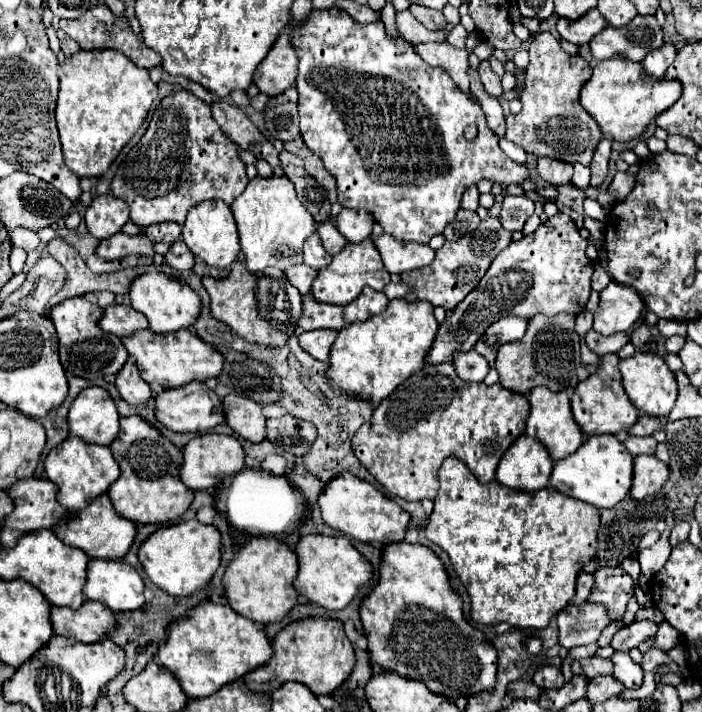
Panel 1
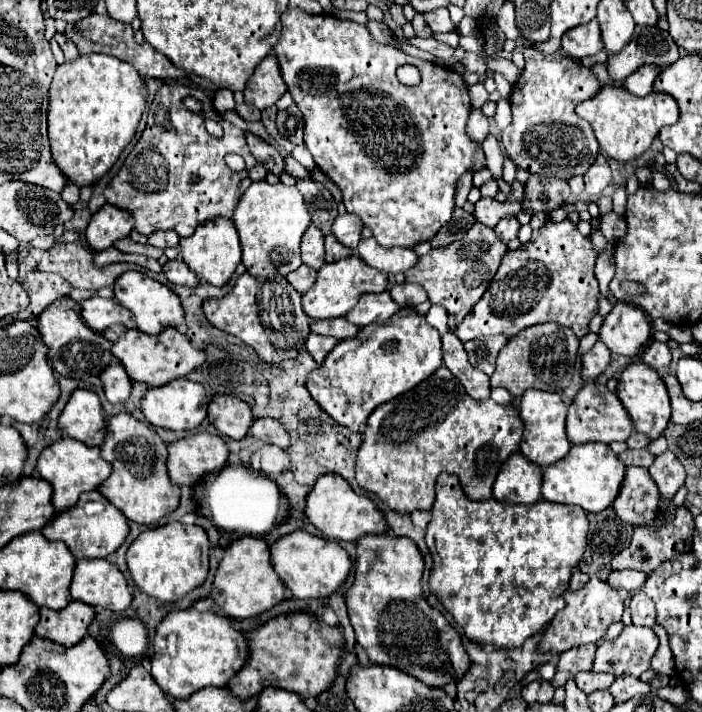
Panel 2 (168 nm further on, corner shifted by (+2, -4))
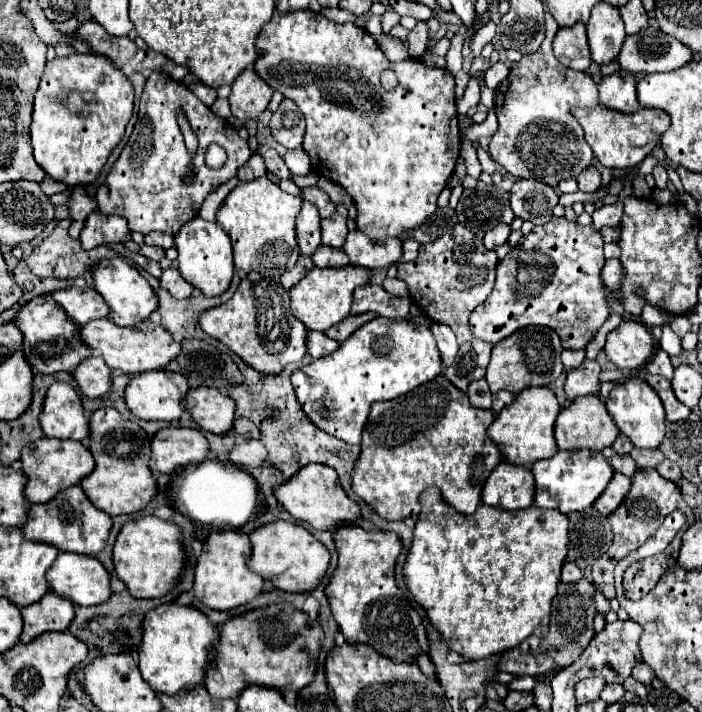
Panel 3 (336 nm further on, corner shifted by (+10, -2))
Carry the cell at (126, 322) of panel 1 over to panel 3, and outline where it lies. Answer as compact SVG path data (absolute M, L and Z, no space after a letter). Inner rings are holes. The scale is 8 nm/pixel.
M70 287L62 291L54 291L52 297L64 307L66 315L78 323L86 325L94 319L108 319L110 307L106 307L106 301L100 293L92 287Z

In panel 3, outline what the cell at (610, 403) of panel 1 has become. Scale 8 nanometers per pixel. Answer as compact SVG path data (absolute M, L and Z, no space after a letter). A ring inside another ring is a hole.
M586 395L586 397L576 397L574 401L566 403L556 419L556 429L554 437L558 441L558 449L592 449L592 451L602 451L604 447L610 447L616 437L620 435L618 427L614 425L604 401L598 395Z

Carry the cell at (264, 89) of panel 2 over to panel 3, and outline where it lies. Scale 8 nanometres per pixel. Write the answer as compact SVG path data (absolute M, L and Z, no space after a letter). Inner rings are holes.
M252 67L244 69L240 77L232 83L232 93L228 97L232 115L246 123L248 119L256 119L270 103L272 99L272 89L254 73Z

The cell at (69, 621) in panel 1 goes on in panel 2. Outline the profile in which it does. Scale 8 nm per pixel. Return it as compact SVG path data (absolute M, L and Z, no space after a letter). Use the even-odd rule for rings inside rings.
M70 601L64 609L52 611L42 607L40 609L40 623L36 625L36 635L54 639L56 643L62 643L66 647L78 643L86 631L88 625L94 621L94 607L78 601Z

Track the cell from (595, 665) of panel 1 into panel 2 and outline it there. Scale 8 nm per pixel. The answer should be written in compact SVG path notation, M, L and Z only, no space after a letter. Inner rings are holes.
M586 671L586 673L578 673L574 681L586 695L590 695L598 689L608 689L614 679L616 679L614 675L594 675L592 671Z

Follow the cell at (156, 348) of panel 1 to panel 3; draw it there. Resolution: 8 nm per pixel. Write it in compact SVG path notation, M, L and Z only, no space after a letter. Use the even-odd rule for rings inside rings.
M96 319L90 321L90 325L84 325L80 335L86 341L86 345L94 349L94 353L102 355L102 359L110 369L118 369L128 375L140 375L144 371L164 369L182 351L182 345L174 341L174 337L160 325L154 327L152 321L142 321L140 325L134 327L118 327L110 319Z

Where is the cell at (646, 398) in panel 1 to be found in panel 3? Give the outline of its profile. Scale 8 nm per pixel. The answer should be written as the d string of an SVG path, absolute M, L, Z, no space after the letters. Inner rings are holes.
M630 379L622 385L616 385L606 399L606 407L614 423L618 425L618 429L626 437L630 437L636 447L654 449L662 443L664 431L666 431L666 417L664 417L662 401L658 393L654 393L654 389L650 389L650 385L646 385L642 379Z

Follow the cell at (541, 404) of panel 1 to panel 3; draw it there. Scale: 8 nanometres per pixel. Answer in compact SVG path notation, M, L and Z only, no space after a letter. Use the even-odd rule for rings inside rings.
M548 387L522 389L522 393L518 393L514 401L496 415L494 423L488 429L488 437L500 447L508 463L532 465L534 461L548 459L558 451L554 439L554 421L558 417L558 411L558 399Z

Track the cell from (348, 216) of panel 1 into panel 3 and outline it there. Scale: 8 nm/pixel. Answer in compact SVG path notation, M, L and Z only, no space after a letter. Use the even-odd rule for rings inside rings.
M334 213L328 219L322 219L322 245L342 247L346 235L348 235L346 217L342 217L340 213Z

